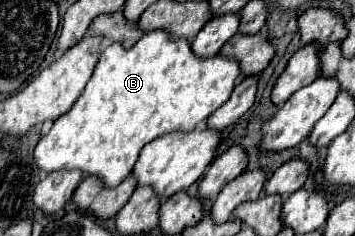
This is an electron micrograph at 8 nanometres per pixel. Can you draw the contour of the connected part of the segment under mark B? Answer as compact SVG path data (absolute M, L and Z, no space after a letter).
M165 29L145 33L143 39L129 49L125 49L121 43L111 43L101 53L95 73L85 85L81 97L53 123L51 131L39 139L35 147L35 161L43 171L81 169L85 175L99 175L105 185L115 187L131 175L141 149L149 141L177 129L193 131L231 97L239 77L241 69L237 59L223 55L197 57L187 39L173 37Z

